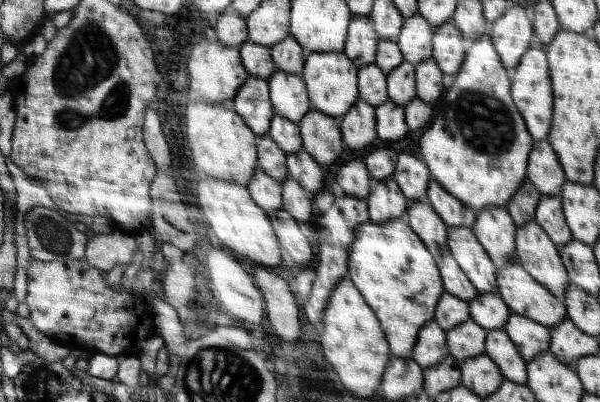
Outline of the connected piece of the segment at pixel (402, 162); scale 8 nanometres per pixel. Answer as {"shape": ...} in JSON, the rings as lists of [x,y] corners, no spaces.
{"shape":[[[403,153],[397,158],[393,179],[409,201],[422,201],[426,197],[431,172],[423,160]]]}

